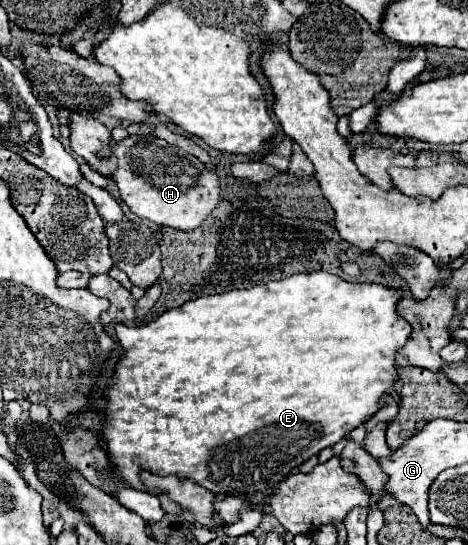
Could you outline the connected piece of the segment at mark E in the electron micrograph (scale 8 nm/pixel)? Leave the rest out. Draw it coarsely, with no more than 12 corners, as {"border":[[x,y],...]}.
{"border":[[319,270],[117,324],[113,472],[255,500],[411,326]]}

